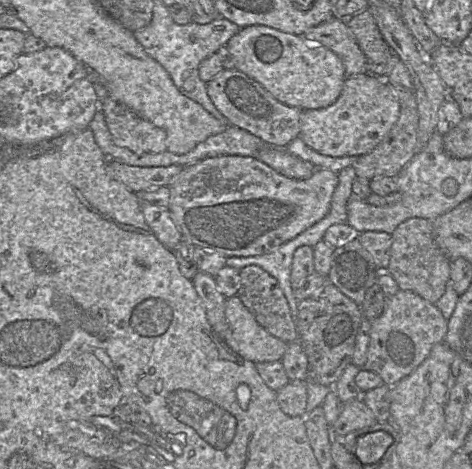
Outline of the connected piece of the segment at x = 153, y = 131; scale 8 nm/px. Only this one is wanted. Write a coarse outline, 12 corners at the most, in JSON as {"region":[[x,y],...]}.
{"region":[[108,96],[99,102],[116,146],[167,150],[166,131]]}

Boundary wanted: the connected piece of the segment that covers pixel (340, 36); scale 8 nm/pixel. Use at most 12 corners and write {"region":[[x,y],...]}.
{"region":[[334,16],[302,37],[342,60],[347,77],[368,73],[346,19]]}

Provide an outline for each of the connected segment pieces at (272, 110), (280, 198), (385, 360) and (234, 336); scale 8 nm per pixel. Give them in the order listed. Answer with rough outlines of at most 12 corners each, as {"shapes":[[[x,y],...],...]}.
{"shapes":[[[245,73],[206,84],[229,125],[271,147],[299,137],[302,110]],[[254,157],[184,167],[168,210],[185,239],[260,256],[322,220],[338,174]],[[412,291],[371,322],[363,368],[393,386],[443,342],[448,320]],[[237,295],[227,298],[225,343],[254,363],[282,359],[288,343],[267,332]]]}

